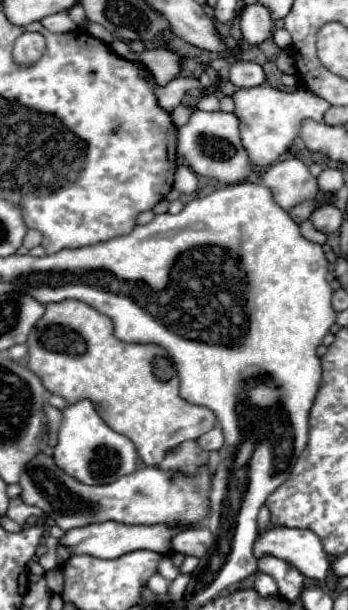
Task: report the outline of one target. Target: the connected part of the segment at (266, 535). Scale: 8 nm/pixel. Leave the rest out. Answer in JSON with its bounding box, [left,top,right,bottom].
[256,527,330,581]

